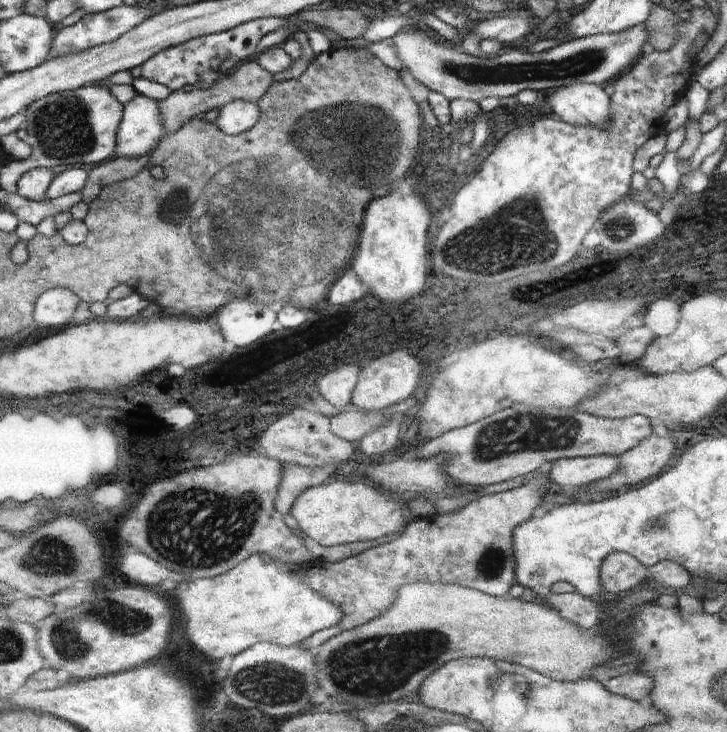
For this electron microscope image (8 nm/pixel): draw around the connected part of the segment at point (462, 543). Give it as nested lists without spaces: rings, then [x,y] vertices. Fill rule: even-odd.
[[[538,472],[535,473],[534,478],[521,487],[477,498],[457,513],[415,518],[408,524],[409,526],[406,527],[400,538],[387,544],[368,548],[339,562],[313,560],[309,568],[306,568],[308,575],[305,576],[305,584],[316,592],[322,592],[322,596],[328,596],[330,600],[342,602],[341,608],[344,609],[346,620],[342,618],[342,622],[336,624],[334,628],[322,630],[322,632],[318,632],[318,636],[310,636],[310,640],[306,640],[306,644],[300,643],[298,646],[303,649],[318,648],[330,636],[372,620],[374,616],[378,616],[382,610],[386,610],[394,602],[400,587],[415,581],[454,583],[482,591],[487,595],[506,596],[512,588],[512,584],[516,582],[516,558],[512,544],[514,530],[525,520],[532,518],[532,511],[540,505],[542,494],[545,492],[546,478],[549,479],[549,474],[541,476]]]

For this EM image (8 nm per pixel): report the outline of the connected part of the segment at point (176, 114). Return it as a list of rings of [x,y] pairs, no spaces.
[[[258,61],[243,62],[230,75],[217,82],[211,89],[193,89],[190,92],[173,91],[173,93],[163,101],[160,101],[165,122],[167,124],[167,134],[172,131],[180,130],[185,124],[190,122],[194,117],[203,116],[213,108],[221,109],[225,104],[233,100],[240,99],[243,101],[259,103],[266,91],[274,82],[271,72],[262,68]]]

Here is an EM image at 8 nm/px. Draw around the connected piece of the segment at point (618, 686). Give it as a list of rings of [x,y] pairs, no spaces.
[[[633,671],[611,678],[604,685],[611,693],[628,697],[641,705],[648,705],[651,702],[649,694],[654,683],[651,677]]]

